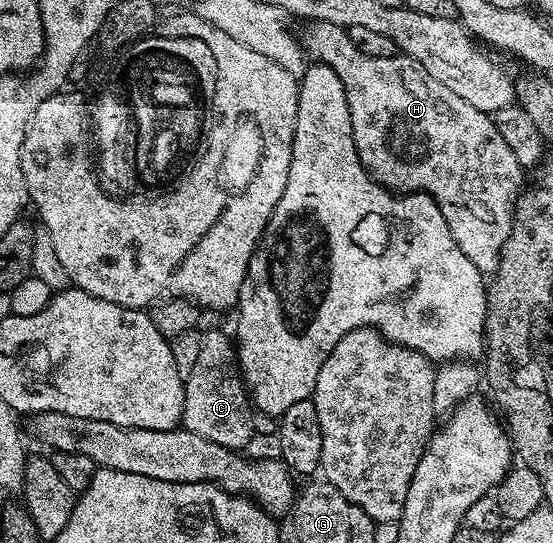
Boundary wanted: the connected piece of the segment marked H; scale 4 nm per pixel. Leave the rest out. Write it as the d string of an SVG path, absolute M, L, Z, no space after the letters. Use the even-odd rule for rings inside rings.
M314 20L306 23L301 46L310 61L331 66L345 87L347 110L351 110L351 130L363 166L377 183L398 194L426 192L443 210L451 238L475 262L483 274L497 270L503 246L513 229L513 209L523 191L523 169L511 154L511 146L503 142L497 121L490 113L475 110L464 98L459 98L447 86L435 82L419 62L400 54L391 58L371 58L351 42L349 29L331 22Z

